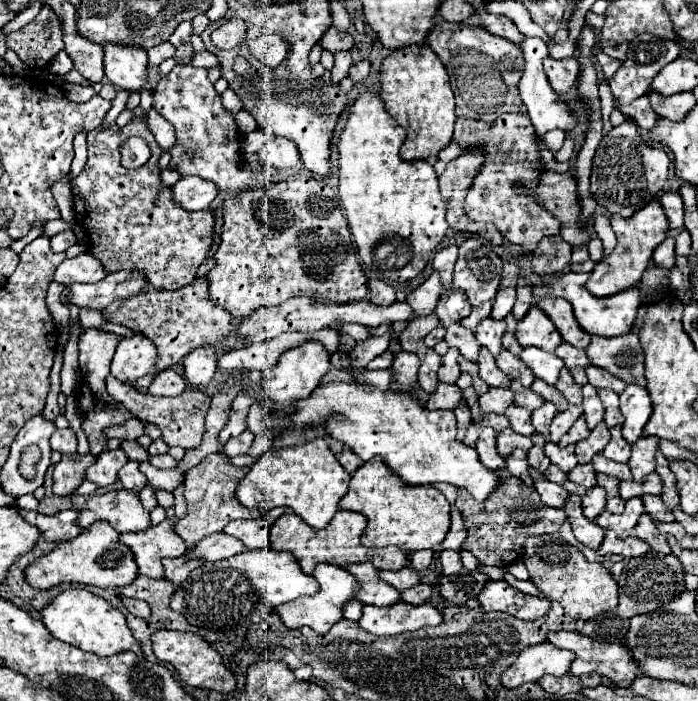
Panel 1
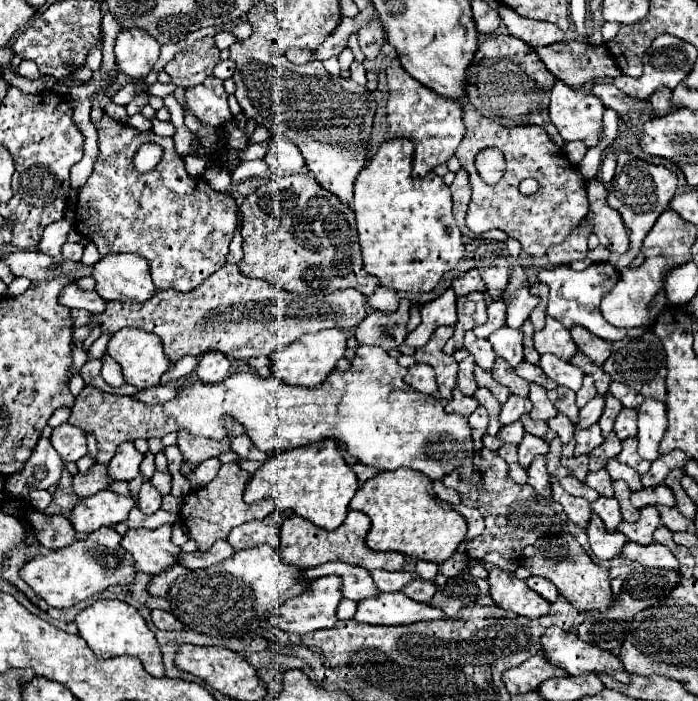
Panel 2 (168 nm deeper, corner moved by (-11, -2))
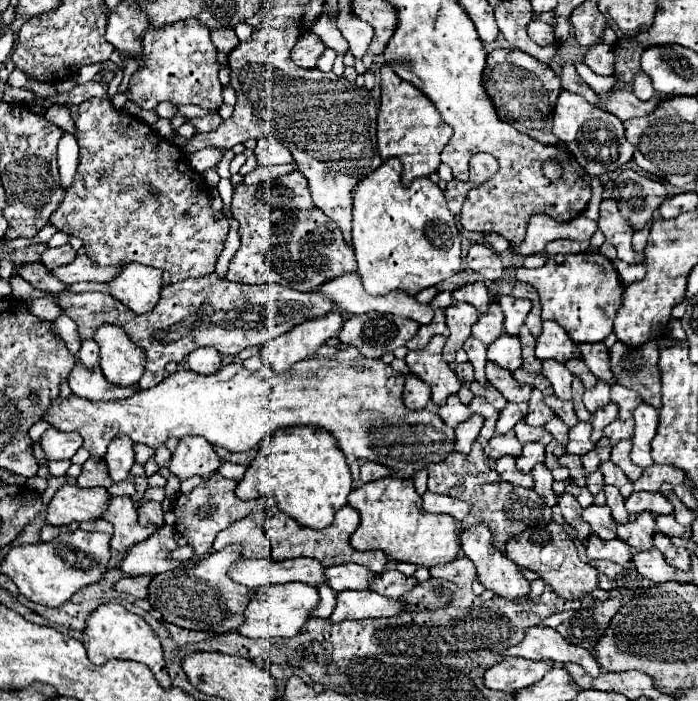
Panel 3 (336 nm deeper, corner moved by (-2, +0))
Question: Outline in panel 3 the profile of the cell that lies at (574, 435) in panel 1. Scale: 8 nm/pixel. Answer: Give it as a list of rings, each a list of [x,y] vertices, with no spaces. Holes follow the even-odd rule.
[[[580,421],[576,427],[570,429],[570,439],[568,439],[568,453],[576,453],[576,455],[584,455],[588,451],[594,449],[594,443],[590,441],[590,433],[592,433],[592,425],[588,421]]]

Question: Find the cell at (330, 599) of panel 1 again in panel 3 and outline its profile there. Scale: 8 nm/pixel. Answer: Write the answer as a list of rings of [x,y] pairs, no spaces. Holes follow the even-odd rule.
[[[286,583],[286,585],[268,585],[266,595],[260,601],[260,591],[254,591],[254,597],[246,605],[244,623],[238,627],[238,633],[246,637],[294,637],[300,633],[302,625],[312,617],[312,609],[318,607],[320,595],[318,589],[306,583]]]

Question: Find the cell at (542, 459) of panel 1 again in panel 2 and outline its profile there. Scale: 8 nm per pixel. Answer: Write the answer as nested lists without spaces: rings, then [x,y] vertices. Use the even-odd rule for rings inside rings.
[[[555,437],[555,439],[551,441],[551,451],[547,453],[547,471],[549,471],[551,475],[555,475],[557,479],[559,479],[559,477],[565,477],[565,475],[571,475],[571,471],[561,465],[561,445],[563,445],[563,443],[559,441],[559,437]]]

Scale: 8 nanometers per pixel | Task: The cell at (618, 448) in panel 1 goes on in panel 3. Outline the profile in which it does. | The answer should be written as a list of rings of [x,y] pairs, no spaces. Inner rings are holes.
[[[622,439],[622,441],[618,441],[618,443],[612,447],[610,459],[628,475],[630,481],[636,481],[636,479],[642,475],[642,469],[636,467],[636,465],[630,461],[630,449],[632,449],[632,441],[630,441],[630,439]]]

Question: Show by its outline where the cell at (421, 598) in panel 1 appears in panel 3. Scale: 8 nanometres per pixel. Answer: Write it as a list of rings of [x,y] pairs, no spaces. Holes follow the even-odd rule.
[[[390,569],[378,575],[378,579],[374,579],[374,589],[380,595],[392,597],[392,599],[400,599],[406,591],[412,591],[418,585],[416,577],[406,577],[404,573],[400,573],[398,569]]]

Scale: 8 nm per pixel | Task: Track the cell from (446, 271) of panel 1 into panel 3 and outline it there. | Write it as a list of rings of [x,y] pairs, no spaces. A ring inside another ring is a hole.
[[[476,281],[476,283],[468,283],[460,289],[454,289],[452,291],[452,297],[456,301],[466,301],[466,303],[472,303],[478,313],[486,313],[488,309],[488,303],[490,303],[490,297],[488,297],[488,289],[482,281]]]

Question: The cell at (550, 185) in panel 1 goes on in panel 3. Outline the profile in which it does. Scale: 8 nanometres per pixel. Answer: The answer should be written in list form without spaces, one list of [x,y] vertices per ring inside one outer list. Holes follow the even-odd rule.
[[[604,199],[600,203],[600,219],[598,227],[604,233],[606,241],[612,243],[618,251],[618,259],[626,263],[642,263],[644,255],[632,251],[632,227],[618,215],[618,207],[614,199]]]

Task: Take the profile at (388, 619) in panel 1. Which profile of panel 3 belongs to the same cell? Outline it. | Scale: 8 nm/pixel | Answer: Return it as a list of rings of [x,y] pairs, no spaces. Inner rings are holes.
[[[342,591],[330,621],[340,623],[346,619],[378,619],[394,617],[406,611],[404,601],[394,601],[374,591]]]

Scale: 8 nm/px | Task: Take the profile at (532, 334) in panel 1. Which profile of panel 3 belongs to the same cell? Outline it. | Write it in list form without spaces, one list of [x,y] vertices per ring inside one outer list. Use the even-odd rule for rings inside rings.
[[[544,321],[542,333],[536,339],[536,357],[538,359],[556,359],[560,363],[566,363],[568,359],[580,357],[578,345],[570,341],[566,331],[558,327],[554,321]]]

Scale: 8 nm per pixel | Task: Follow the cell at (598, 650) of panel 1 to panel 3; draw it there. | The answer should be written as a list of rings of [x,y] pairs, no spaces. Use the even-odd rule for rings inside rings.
[[[528,627],[522,643],[508,647],[506,657],[524,657],[524,659],[550,659],[558,665],[578,663],[586,669],[588,675],[598,677],[602,675],[602,667],[598,665],[596,657],[578,645],[568,643],[556,629],[550,627]]]

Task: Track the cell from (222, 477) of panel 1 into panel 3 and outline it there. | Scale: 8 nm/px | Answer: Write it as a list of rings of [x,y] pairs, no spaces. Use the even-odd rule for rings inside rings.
[[[214,473],[208,481],[192,489],[190,493],[180,493],[172,513],[176,515],[176,531],[188,539],[188,545],[194,547],[196,555],[206,555],[212,551],[212,543],[218,535],[218,531],[226,529],[230,523],[258,511],[276,511],[276,499],[274,497],[258,497],[254,501],[240,501],[234,495],[236,481],[222,477],[220,473]]]

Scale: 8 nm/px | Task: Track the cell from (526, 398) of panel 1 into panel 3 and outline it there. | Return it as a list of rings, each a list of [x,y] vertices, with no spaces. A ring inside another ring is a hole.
[[[532,389],[532,397],[528,401],[528,407],[530,407],[530,411],[524,421],[532,427],[542,427],[554,415],[554,411],[544,403],[544,395],[538,389]]]

